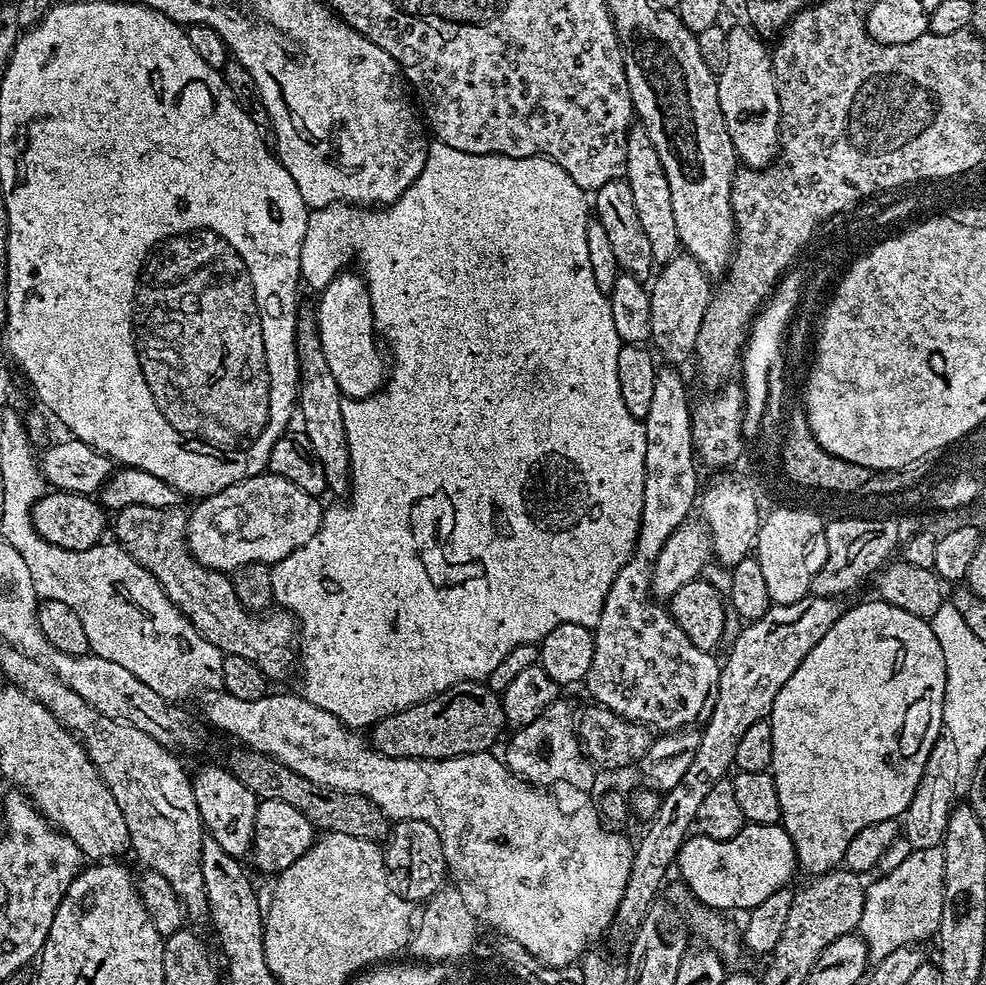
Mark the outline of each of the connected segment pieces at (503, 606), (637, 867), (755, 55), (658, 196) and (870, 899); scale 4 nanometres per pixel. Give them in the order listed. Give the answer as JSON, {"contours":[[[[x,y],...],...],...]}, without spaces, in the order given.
{"contours":[[[[432,142],[432,143],[429,143],[429,146],[428,146],[428,157],[427,157],[427,158],[426,158],[426,166],[422,166],[422,174],[418,174],[418,178],[414,178],[414,182],[413,182],[413,183],[412,183],[412,184],[411,184],[411,185],[410,185],[410,187],[409,187],[409,188],[407,188],[407,190],[405,190],[405,191],[404,191],[404,192],[403,192],[403,194],[402,194],[402,195],[401,195],[401,196],[400,196],[400,197],[399,197],[399,198],[397,198],[397,200],[396,200],[396,201],[395,201],[395,202],[393,202],[393,203],[392,203],[392,204],[389,204],[389,205],[387,205],[387,206],[380,206],[380,207],[377,207],[377,208],[376,208],[376,209],[375,209],[375,210],[373,210],[373,209],[372,209],[372,208],[371,208],[371,207],[368,207],[368,206],[353,206],[353,205],[351,205],[351,204],[331,204],[331,205],[330,205],[330,206],[326,206],[326,207],[325,207],[325,208],[313,208],[313,209],[311,209],[311,211],[309,211],[309,213],[308,213],[308,221],[307,221],[307,222],[306,222],[306,238],[302,238],[302,258],[301,258],[301,259],[300,259],[300,274],[301,274],[301,277],[302,277],[302,280],[303,280],[303,283],[304,283],[304,284],[305,284],[305,285],[307,285],[307,287],[308,287],[308,284],[309,284],[309,286],[310,286],[310,287],[312,287],[312,288],[316,288],[316,289],[315,289],[315,290],[322,290],[322,289],[324,289],[324,287],[326,287],[326,285],[328,285],[328,283],[330,283],[330,281],[331,281],[331,280],[332,280],[332,279],[334,279],[334,277],[335,277],[335,276],[337,276],[337,275],[338,275],[338,273],[340,273],[340,272],[342,272],[342,271],[345,271],[345,269],[347,269],[347,268],[348,268],[348,267],[349,267],[349,265],[351,265],[351,264],[348,264],[348,263],[350,263],[350,262],[351,262],[351,260],[352,260],[352,259],[356,259],[356,260],[357,260],[357,262],[358,262],[358,263],[360,263],[360,268],[359,268],[359,267],[358,267],[358,272],[359,272],[359,275],[361,275],[361,276],[363,276],[363,277],[364,277],[364,285],[365,285],[365,286],[366,286],[366,287],[368,287],[368,293],[369,293],[369,294],[370,294],[370,306],[371,306],[371,307],[372,307],[372,313],[373,313],[373,314],[374,314],[374,322],[375,322],[375,323],[376,323],[376,331],[377,331],[377,333],[378,333],[378,336],[379,336],[379,339],[380,339],[380,340],[381,340],[381,341],[384,341],[384,342],[386,342],[386,348],[387,348],[387,351],[388,351],[388,352],[389,352],[389,353],[390,353],[390,360],[391,360],[391,363],[392,363],[392,360],[393,360],[393,362],[394,362],[394,363],[396,363],[396,365],[394,365],[394,366],[393,366],[393,368],[392,368],[392,365],[391,365],[391,368],[390,368],[390,375],[389,375],[389,376],[388,376],[388,377],[387,377],[387,380],[386,380],[386,383],[385,383],[385,385],[384,385],[384,387],[383,387],[383,388],[381,388],[381,389],[380,389],[380,391],[378,391],[378,392],[376,392],[376,393],[374,393],[374,394],[373,394],[373,395],[372,395],[372,396],[367,396],[367,397],[366,397],[366,398],[365,398],[365,400],[350,400],[350,399],[347,399],[347,398],[344,398],[344,399],[342,399],[342,422],[346,422],[346,442],[347,442],[347,443],[348,443],[348,445],[349,445],[349,446],[350,446],[350,472],[351,472],[351,473],[352,473],[352,487],[351,487],[351,489],[350,489],[350,495],[349,495],[349,496],[348,496],[348,497],[347,497],[347,500],[348,500],[348,499],[349,499],[349,500],[348,500],[348,504],[340,504],[340,503],[344,503],[344,502],[336,502],[336,505],[334,505],[334,506],[333,506],[333,508],[328,508],[328,507],[325,507],[325,508],[324,508],[324,509],[323,509],[323,512],[322,512],[322,515],[321,515],[321,517],[320,517],[320,525],[319,525],[319,526],[318,526],[318,534],[314,534],[314,538],[310,538],[310,542],[306,542],[306,546],[302,546],[302,547],[301,547],[301,548],[299,548],[299,549],[298,549],[298,550],[294,550],[294,551],[293,551],[293,552],[291,552],[291,554],[290,554],[290,555],[289,555],[289,556],[287,556],[287,557],[286,557],[286,558],[282,558],[282,559],[281,559],[281,560],[279,560],[279,561],[278,561],[278,562],[277,562],[277,563],[276,563],[276,564],[274,564],[274,565],[271,565],[271,569],[272,569],[272,584],[273,584],[273,596],[272,596],[272,599],[273,599],[273,601],[275,601],[275,603],[276,603],[276,604],[277,604],[277,605],[279,605],[279,607],[280,607],[280,608],[281,608],[281,609],[283,609],[283,611],[285,611],[285,612],[291,612],[291,613],[292,613],[292,615],[293,615],[293,616],[295,616],[295,617],[296,617],[296,619],[297,619],[297,621],[299,621],[299,624],[298,624],[298,668],[299,668],[299,664],[300,664],[300,680],[301,680],[301,682],[302,682],[302,683],[304,683],[304,688],[302,688],[302,695],[303,695],[303,696],[304,696],[304,697],[305,697],[305,698],[306,698],[306,699],[308,699],[308,700],[309,700],[309,701],[310,701],[310,702],[314,702],[314,706],[322,706],[322,710],[326,710],[326,711],[327,711],[327,712],[329,712],[329,713],[330,713],[330,714],[334,714],[334,718],[338,718],[338,719],[339,719],[339,720],[340,720],[340,722],[341,722],[341,724],[344,724],[344,725],[345,725],[345,726],[347,726],[347,728],[349,728],[349,730],[368,730],[368,729],[371,729],[371,727],[372,727],[372,725],[374,725],[374,724],[377,724],[377,723],[378,723],[378,721],[380,721],[380,720],[381,720],[381,719],[382,719],[382,718],[386,718],[386,717],[387,717],[387,716],[389,716],[389,715],[390,715],[390,714],[398,714],[398,713],[399,713],[399,712],[401,712],[401,711],[402,711],[402,710],[406,710],[406,709],[407,709],[407,708],[409,708],[409,707],[410,707],[410,706],[414,706],[414,705],[415,705],[415,704],[421,704],[421,702],[422,702],[422,701],[423,701],[423,700],[429,700],[429,698],[430,698],[430,697],[431,697],[431,696],[436,696],[436,695],[437,695],[437,694],[438,694],[438,693],[440,693],[440,692],[445,692],[445,691],[446,691],[446,690],[447,690],[447,688],[452,688],[452,687],[453,687],[453,686],[455,686],[455,685],[456,685],[456,684],[461,684],[461,683],[462,683],[462,682],[466,682],[466,681],[467,681],[467,680],[475,680],[475,681],[477,681],[477,682],[484,682],[484,681],[487,681],[487,678],[488,678],[488,675],[489,675],[489,674],[490,674],[490,673],[492,673],[492,671],[493,671],[493,670],[494,670],[494,669],[495,669],[495,668],[496,668],[496,667],[497,667],[497,666],[498,666],[498,662],[502,662],[502,658],[506,658],[506,654],[510,654],[510,650],[514,650],[514,646],[518,646],[518,645],[519,645],[519,644],[536,644],[536,643],[537,643],[537,642],[539,642],[539,641],[541,641],[541,640],[544,640],[544,639],[545,639],[545,638],[546,638],[546,634],[550,634],[550,630],[554,630],[554,626],[562,626],[562,625],[563,625],[563,624],[573,624],[573,625],[574,625],[574,626],[586,626],[586,627],[587,627],[587,628],[591,628],[591,629],[595,629],[595,626],[596,626],[596,623],[597,623],[597,622],[598,622],[598,618],[599,618],[599,617],[600,617],[600,615],[601,615],[601,614],[602,614],[602,606],[603,606],[603,605],[604,605],[604,603],[605,603],[605,602],[606,602],[606,594],[610,594],[610,586],[611,586],[611,585],[612,585],[612,583],[613,583],[613,582],[614,582],[614,580],[615,580],[615,579],[616,579],[616,578],[618,578],[618,572],[619,572],[619,571],[620,571],[620,570],[622,570],[622,568],[623,568],[623,567],[624,567],[624,566],[626,566],[626,564],[627,564],[627,562],[628,562],[628,559],[629,559],[629,558],[630,558],[630,557],[631,557],[631,556],[632,556],[632,552],[633,552],[633,550],[635,550],[635,549],[636,549],[636,535],[637,535],[637,534],[638,534],[638,530],[639,530],[639,529],[640,529],[640,515],[641,515],[641,514],[642,514],[642,504],[643,504],[643,502],[644,502],[644,475],[645,475],[645,474],[646,474],[646,430],[645,430],[645,429],[644,429],[644,425],[643,425],[643,423],[641,423],[641,421],[639,421],[639,420],[635,420],[635,419],[634,419],[634,417],[632,417],[632,415],[631,415],[631,414],[630,414],[630,410],[626,410],[626,402],[622,402],[622,390],[621,390],[621,389],[620,389],[620,387],[619,387],[619,386],[618,386],[618,354],[619,354],[619,353],[620,353],[620,349],[621,349],[621,347],[622,347],[622,342],[621,342],[621,341],[620,341],[620,339],[619,339],[619,338],[618,338],[618,330],[614,330],[614,314],[610,314],[610,302],[609,302],[609,301],[608,301],[608,298],[607,298],[607,295],[606,295],[606,293],[605,293],[605,292],[603,292],[603,291],[602,291],[602,290],[598,290],[598,282],[594,282],[594,273],[593,273],[593,272],[592,272],[592,271],[590,271],[590,253],[588,253],[588,249],[587,249],[587,247],[586,247],[586,226],[587,226],[587,225],[588,225],[588,222],[589,222],[589,219],[590,219],[590,200],[589,200],[589,197],[588,197],[588,196],[587,196],[587,195],[586,195],[586,193],[585,193],[585,191],[584,191],[584,189],[582,189],[582,188],[580,188],[580,187],[579,187],[579,186],[578,186],[578,182],[574,182],[574,178],[570,178],[570,174],[566,174],[566,170],[562,170],[562,166],[558,166],[558,165],[557,165],[557,164],[556,164],[556,163],[555,163],[555,162],[553,162],[553,161],[552,161],[552,160],[547,160],[547,159],[546,159],[546,158],[545,158],[545,156],[527,156],[527,157],[526,157],[526,158],[514,158],[514,157],[513,157],[513,156],[494,156],[494,155],[491,155],[491,156],[479,156],[479,155],[478,155],[478,154],[470,154],[470,153],[469,153],[469,152],[463,152],[463,151],[462,151],[462,150],[454,150],[454,146],[446,146],[446,145],[445,145],[445,144],[442,144],[442,143],[439,143],[439,142]]],[[[835,596],[802,597],[792,605],[773,604],[762,618],[745,623],[735,641],[728,648],[728,657],[722,660],[718,694],[710,709],[710,715],[703,721],[698,750],[686,774],[673,789],[663,793],[660,806],[647,825],[648,830],[635,845],[635,858],[632,860],[630,878],[622,902],[613,920],[614,933],[621,949],[627,949],[642,926],[642,918],[657,901],[656,896],[668,870],[675,865],[678,850],[695,825],[698,809],[719,780],[725,779],[733,771],[734,753],[742,734],[754,722],[765,719],[772,711],[778,690],[786,686],[788,679],[802,666],[806,654],[822,642],[826,630],[838,622],[846,608]]],[[[747,25],[727,29],[726,66],[717,75],[719,109],[730,134],[731,144],[745,167],[766,168],[779,155],[780,100],[773,82],[772,57],[769,47]]],[[[639,122],[633,123],[626,138],[624,179],[633,194],[638,219],[642,222],[642,231],[650,241],[653,261],[660,266],[669,264],[682,248],[678,238],[678,222],[674,222],[674,205],[670,203],[670,182],[666,182],[662,158],[658,158],[658,150],[654,150],[654,142],[650,142],[650,134],[646,134],[646,126]]],[[[942,844],[916,849],[895,870],[867,883],[857,933],[866,942],[873,963],[880,962],[894,950],[920,944],[939,931],[944,909],[945,864]]]]}

